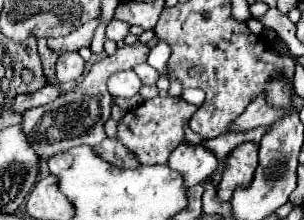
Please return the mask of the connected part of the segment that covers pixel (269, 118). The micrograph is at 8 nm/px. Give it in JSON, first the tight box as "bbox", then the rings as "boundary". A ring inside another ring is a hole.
{"bbox":[232,95,284,133],"boundary":[[[258,95],[246,107],[246,111],[240,117],[236,117],[236,123],[232,123],[232,133],[246,133],[246,131],[252,131],[256,127],[272,125],[280,117],[280,113],[284,113],[284,111],[268,107],[264,101],[264,95]]]}

